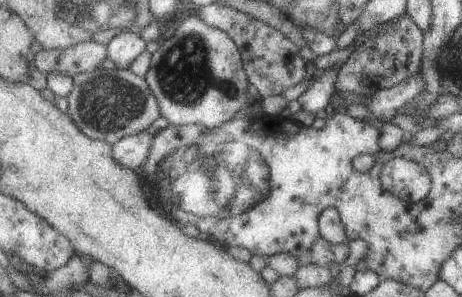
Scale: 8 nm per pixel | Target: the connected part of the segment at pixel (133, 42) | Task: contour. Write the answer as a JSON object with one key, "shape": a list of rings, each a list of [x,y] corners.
{"shape":[[[124,32],[116,37],[109,45],[110,59],[112,59],[120,69],[132,68],[132,65],[144,52],[146,52],[148,42],[142,38],[139,32]]]}

